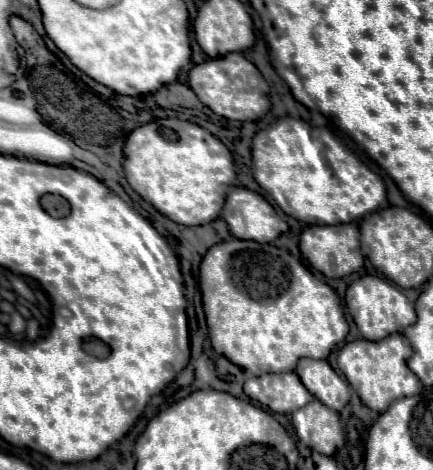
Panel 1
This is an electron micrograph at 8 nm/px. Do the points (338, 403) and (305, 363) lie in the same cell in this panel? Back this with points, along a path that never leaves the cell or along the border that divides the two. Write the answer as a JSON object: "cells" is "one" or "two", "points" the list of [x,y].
{"cells":"one","points":[[328,401],[320,387],[318,371]]}

